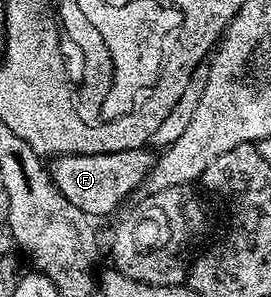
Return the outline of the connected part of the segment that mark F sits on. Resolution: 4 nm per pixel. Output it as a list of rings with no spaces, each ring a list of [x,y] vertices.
[[[145,147],[130,148],[127,152],[105,152],[104,154],[59,155],[54,165],[49,165],[50,180],[76,206],[79,213],[90,216],[106,216],[122,204],[126,191],[133,184],[151,175],[156,159],[155,153],[146,152]]]

